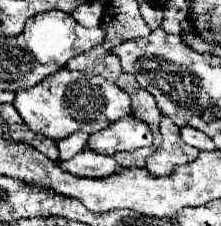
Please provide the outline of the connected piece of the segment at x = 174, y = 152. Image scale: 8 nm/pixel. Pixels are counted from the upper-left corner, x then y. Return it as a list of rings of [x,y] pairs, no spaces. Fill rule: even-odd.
[[[167,117],[161,119],[161,135],[163,135],[161,147],[147,159],[145,165],[151,175],[169,175],[173,167],[197,159],[199,151],[195,147],[189,147],[181,139],[179,127]]]

